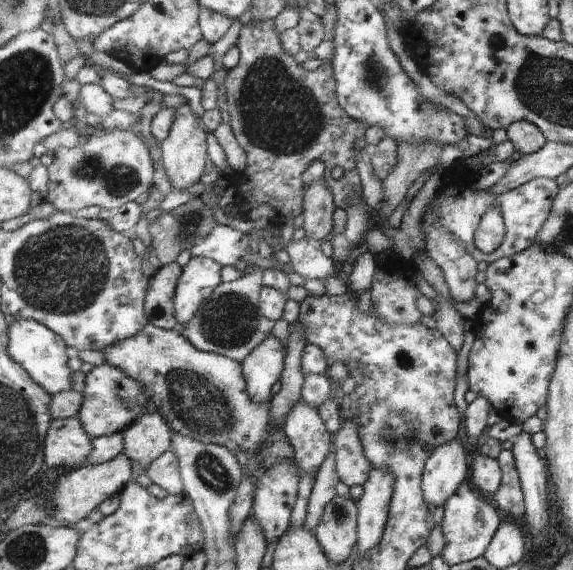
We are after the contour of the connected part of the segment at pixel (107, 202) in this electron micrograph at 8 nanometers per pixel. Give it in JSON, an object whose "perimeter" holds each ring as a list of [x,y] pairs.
{"perimeter":[[[101,124],[90,130],[88,142],[75,149],[57,150],[51,172],[47,201],[59,212],[75,212],[83,207],[98,205],[103,210],[117,209],[136,202],[155,183],[155,165],[151,151],[143,138],[129,130],[108,130]]]}

